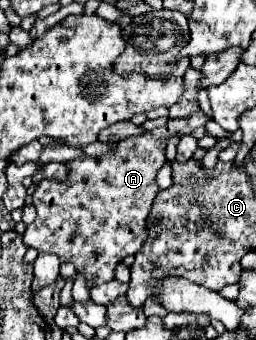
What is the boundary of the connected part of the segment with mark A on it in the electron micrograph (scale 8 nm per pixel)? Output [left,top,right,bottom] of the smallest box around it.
[23,111,207,287]

